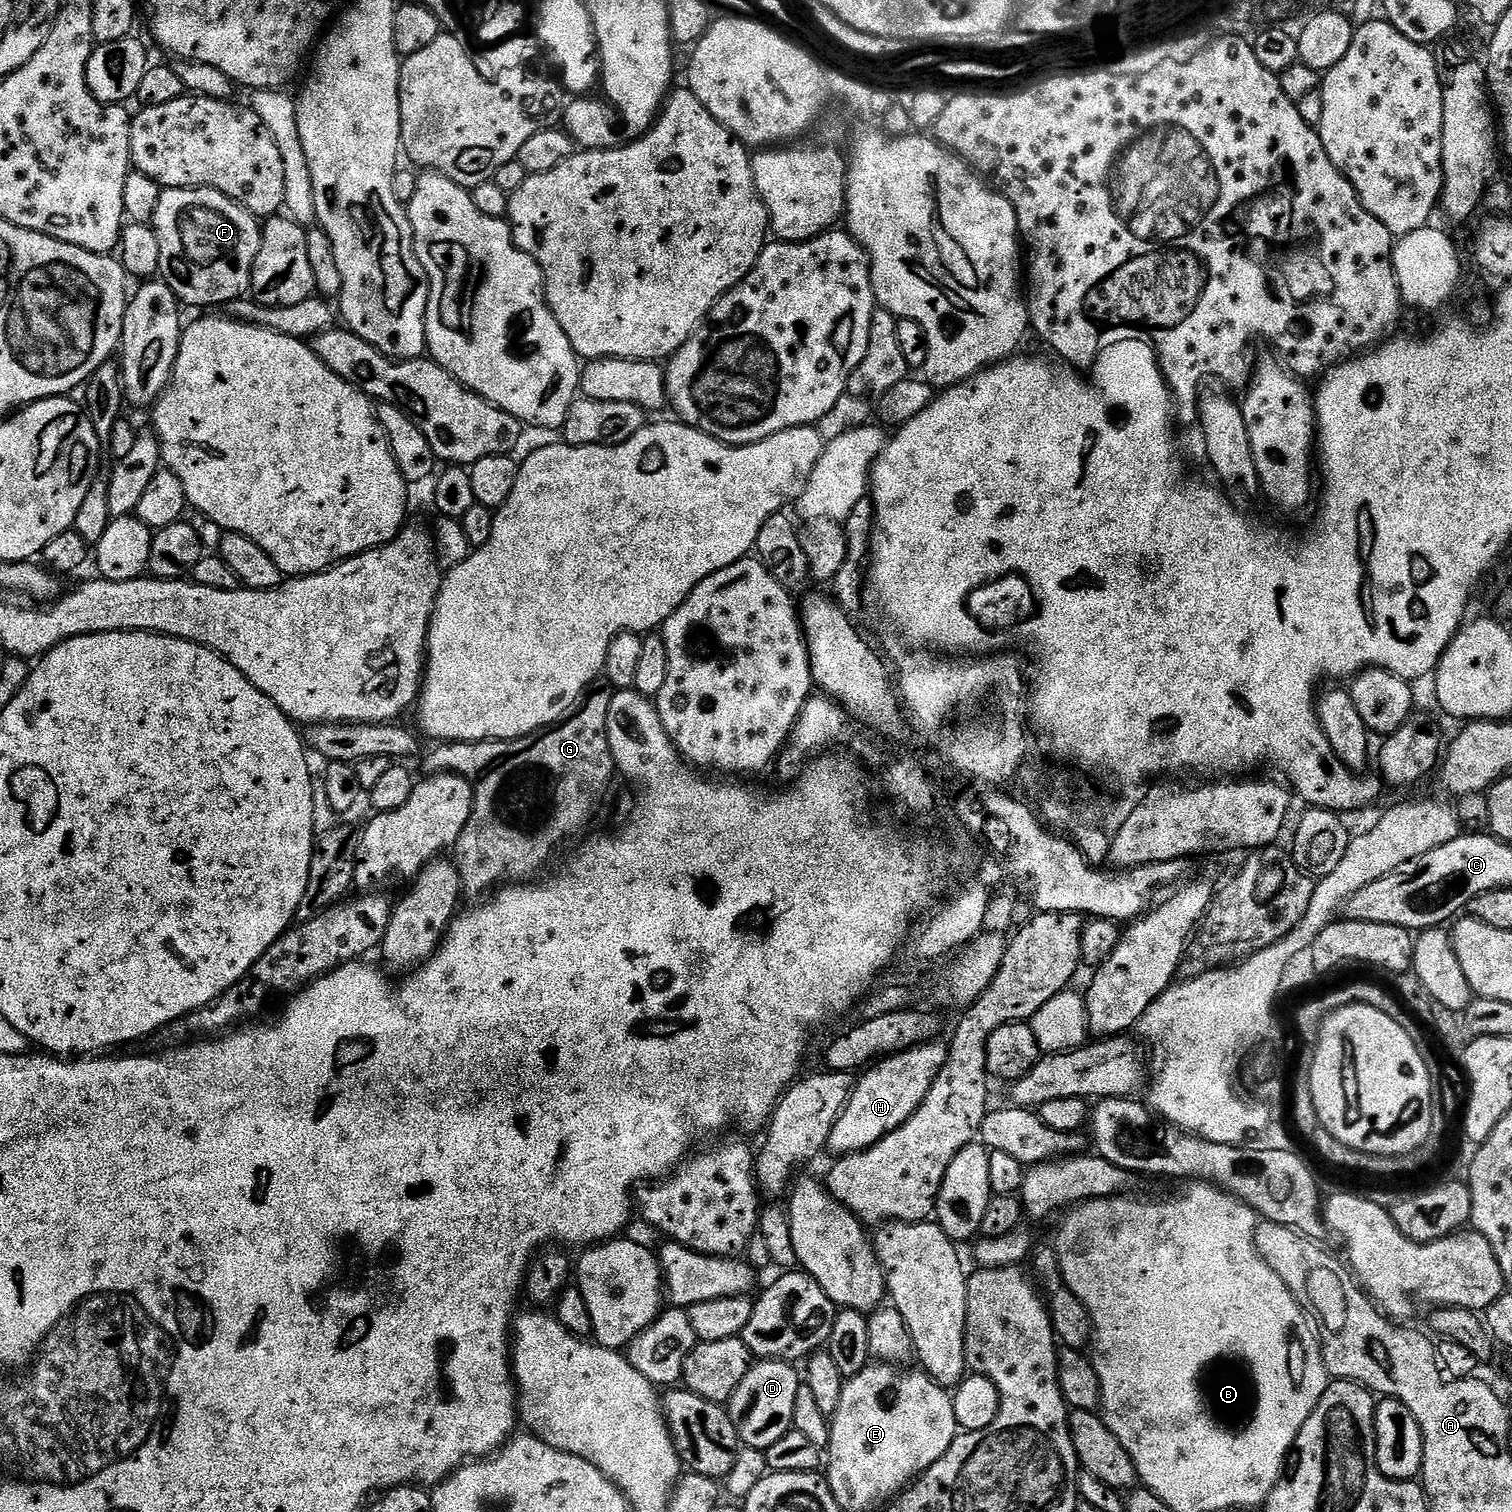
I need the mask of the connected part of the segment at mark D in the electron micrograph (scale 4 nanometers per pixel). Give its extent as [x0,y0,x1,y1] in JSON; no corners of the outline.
[726,1359,802,1450]

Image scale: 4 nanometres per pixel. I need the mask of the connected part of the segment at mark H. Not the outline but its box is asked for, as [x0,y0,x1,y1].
[827,1038,948,1157]

